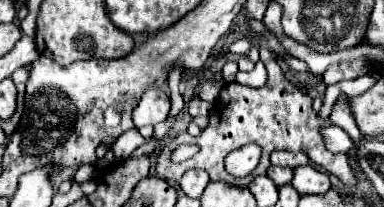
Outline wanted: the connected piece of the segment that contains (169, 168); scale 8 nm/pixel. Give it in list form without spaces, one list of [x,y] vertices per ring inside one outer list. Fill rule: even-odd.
[[[260,47],[260,61],[266,65],[266,71],[268,71],[266,85],[260,87],[260,89],[250,89],[250,87],[240,85],[240,83],[226,83],[222,87],[220,95],[216,97],[212,109],[210,109],[210,125],[200,133],[200,137],[190,137],[188,133],[182,133],[162,149],[162,153],[158,157],[158,165],[156,165],[158,177],[172,181],[172,183],[178,183],[180,177],[188,169],[204,169],[210,175],[212,181],[226,181],[230,185],[248,187],[248,183],[256,175],[266,175],[266,169],[268,169],[268,163],[270,163],[268,161],[270,153],[284,149],[284,151],[306,153],[310,157],[310,161],[322,165],[328,173],[334,173],[336,177],[340,177],[342,183],[354,185],[354,175],[352,175],[352,169],[348,165],[348,155],[330,153],[324,147],[320,133],[316,131],[316,127],[320,125],[320,119],[318,119],[316,111],[310,107],[312,99],[306,93],[302,93],[300,89],[296,89],[284,77],[284,71],[280,69],[280,65],[274,59],[274,55],[270,53],[270,49]],[[184,143],[198,145],[200,151],[194,157],[182,161],[182,163],[174,163],[170,157]],[[248,143],[258,143],[262,147],[262,159],[260,159],[260,165],[248,177],[236,179],[236,177],[232,177],[224,171],[224,157],[230,151],[240,149],[242,145],[248,145]]]

